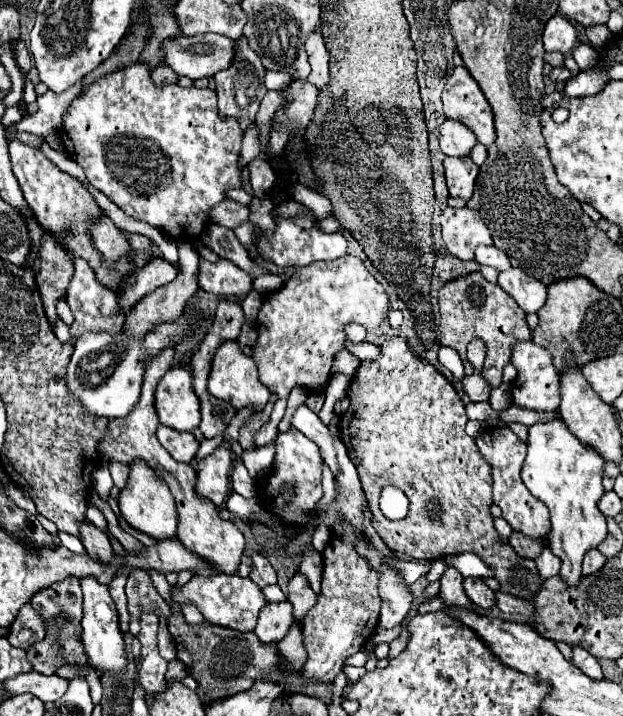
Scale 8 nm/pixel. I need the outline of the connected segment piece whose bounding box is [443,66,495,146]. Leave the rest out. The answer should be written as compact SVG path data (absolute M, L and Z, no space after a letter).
M457 66L453 76L447 80L443 90L443 110L447 118L469 126L483 146L495 142L491 106L465 66Z

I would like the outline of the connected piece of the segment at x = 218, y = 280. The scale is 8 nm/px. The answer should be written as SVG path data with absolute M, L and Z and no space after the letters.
M199 260L199 288L225 294L225 296L245 296L253 290L251 276L235 266L231 260L219 260L217 264Z

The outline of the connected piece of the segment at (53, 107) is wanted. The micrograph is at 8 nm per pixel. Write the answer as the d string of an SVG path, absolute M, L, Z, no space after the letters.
M83 79L71 87L71 90L63 94L55 92L45 92L38 96L37 114L24 116L15 124L15 129L19 132L31 132L37 136L47 136L53 132L59 132L63 126L63 116L73 102L73 98L78 96L83 86Z

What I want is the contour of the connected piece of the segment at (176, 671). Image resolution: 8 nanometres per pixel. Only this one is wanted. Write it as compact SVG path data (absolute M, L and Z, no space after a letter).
M174 659L168 663L165 680L183 680L188 675L186 667L178 659Z

